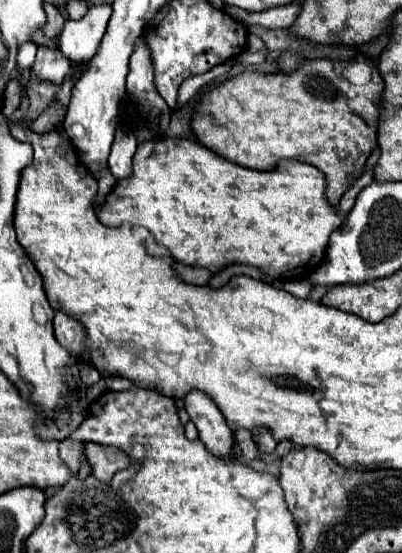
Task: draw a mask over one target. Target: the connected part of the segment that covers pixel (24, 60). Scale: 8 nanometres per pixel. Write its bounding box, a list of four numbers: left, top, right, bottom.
[16,42,36,68]

